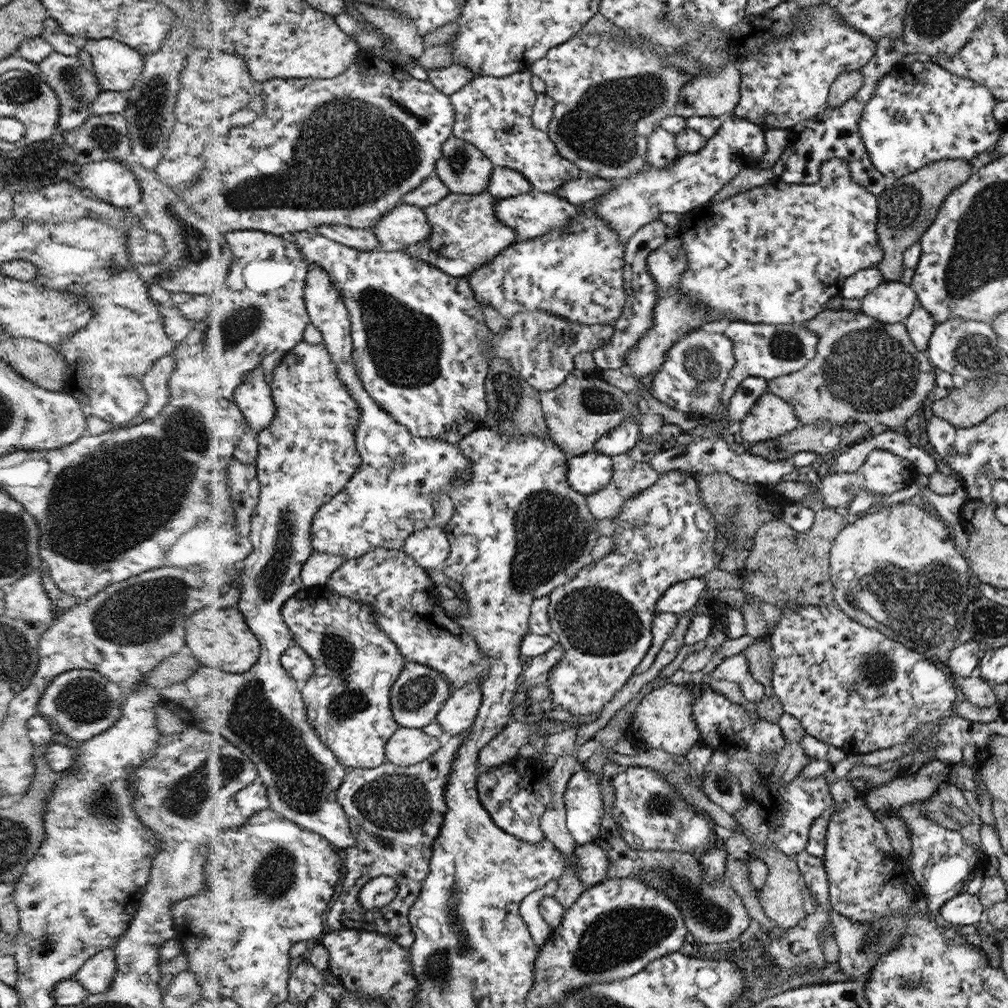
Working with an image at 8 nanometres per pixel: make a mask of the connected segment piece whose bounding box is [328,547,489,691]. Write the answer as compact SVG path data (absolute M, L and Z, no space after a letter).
M372 549L360 558L347 562L332 575L328 586L336 593L377 608L377 622L401 647L408 662L421 662L445 674L458 690L477 678L484 680L489 663L482 654L477 638L458 626L455 618L438 605L436 582L404 549Z

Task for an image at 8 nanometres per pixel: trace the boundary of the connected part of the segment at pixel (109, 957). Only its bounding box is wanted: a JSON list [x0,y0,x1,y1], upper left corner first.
[75,947,116,995]

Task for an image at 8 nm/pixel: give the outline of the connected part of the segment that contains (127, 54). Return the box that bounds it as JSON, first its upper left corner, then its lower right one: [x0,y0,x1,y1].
[79,38,143,91]

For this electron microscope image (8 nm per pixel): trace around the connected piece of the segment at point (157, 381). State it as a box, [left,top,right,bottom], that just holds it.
[141,353,174,421]

